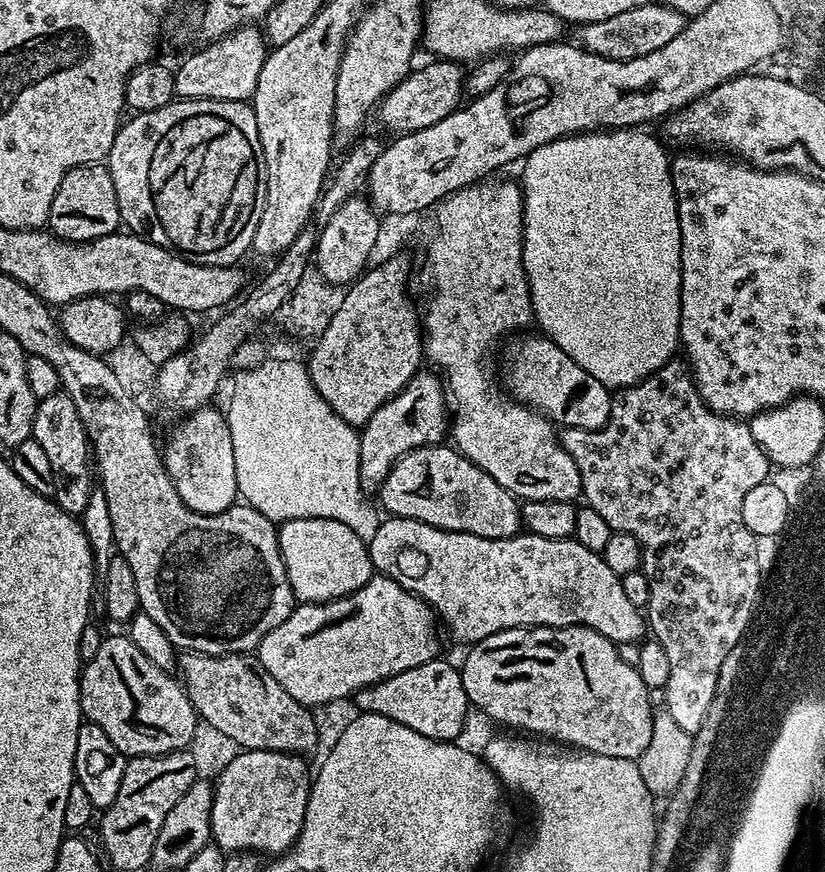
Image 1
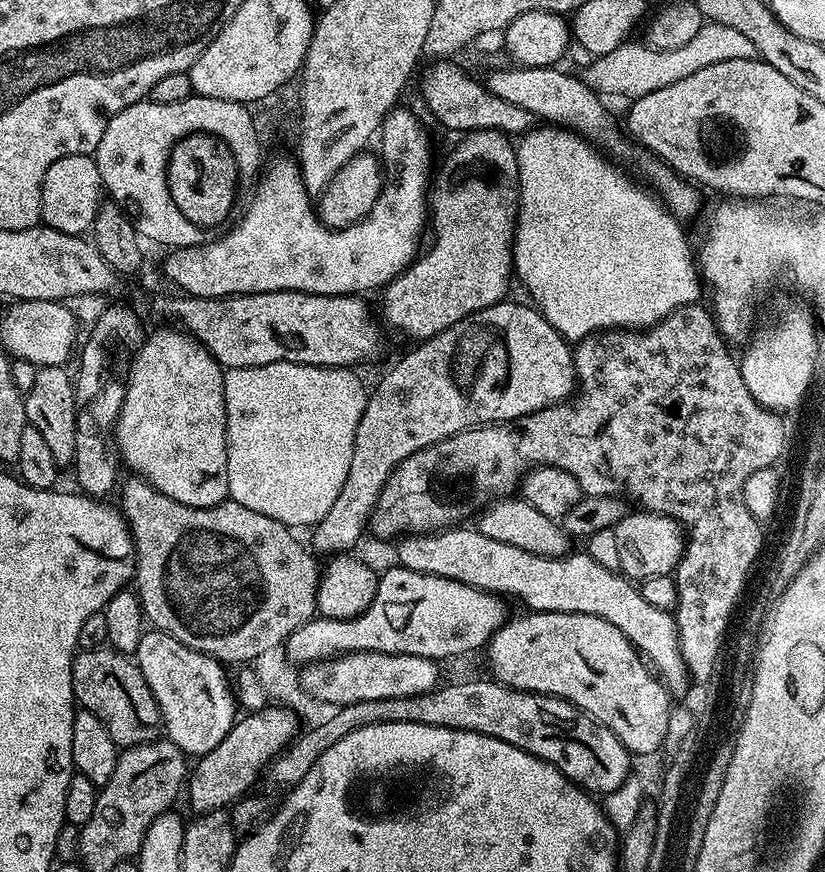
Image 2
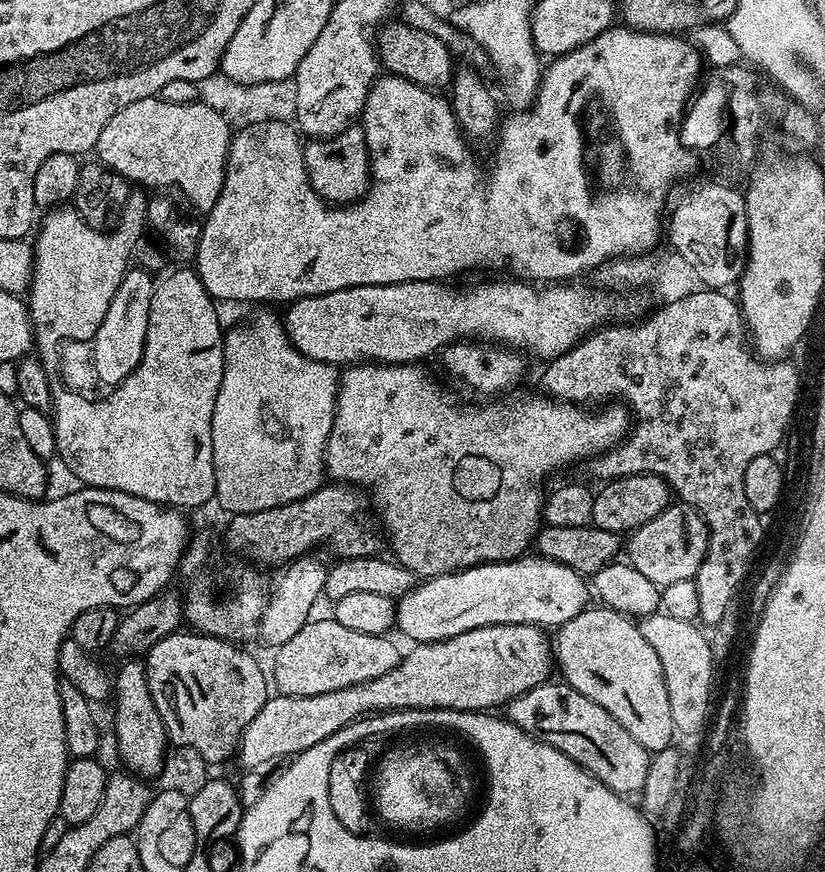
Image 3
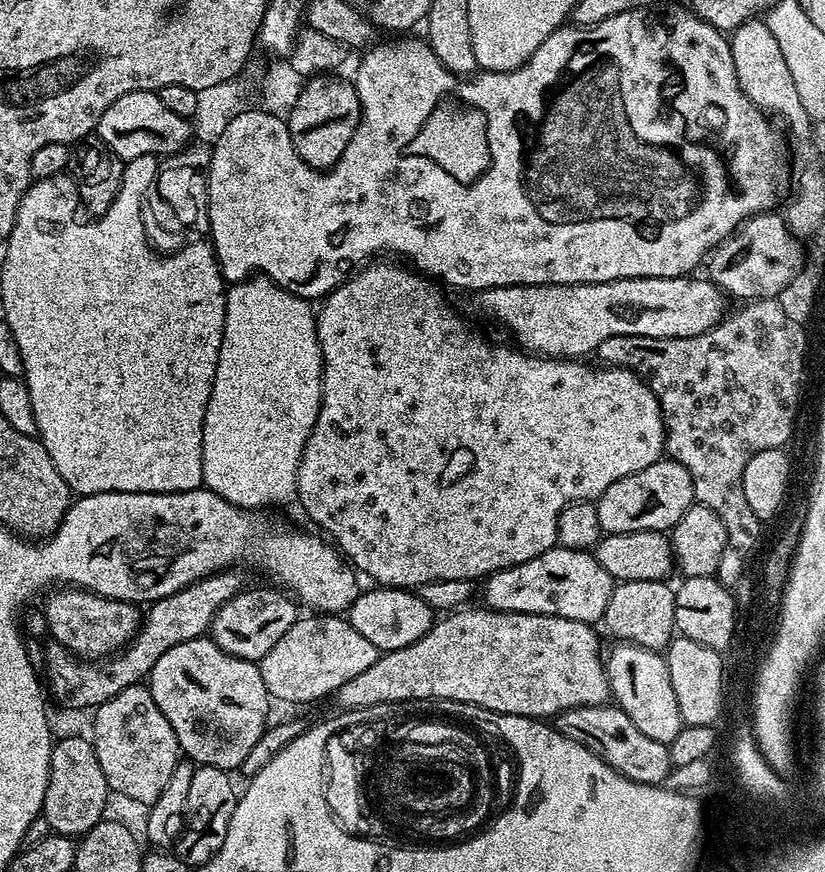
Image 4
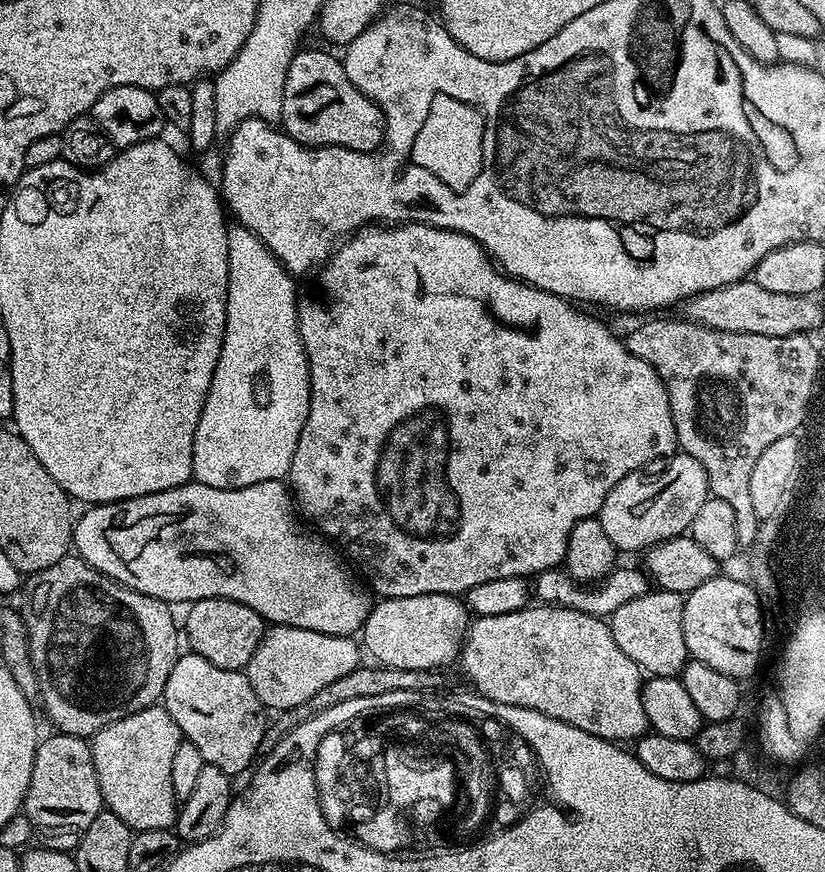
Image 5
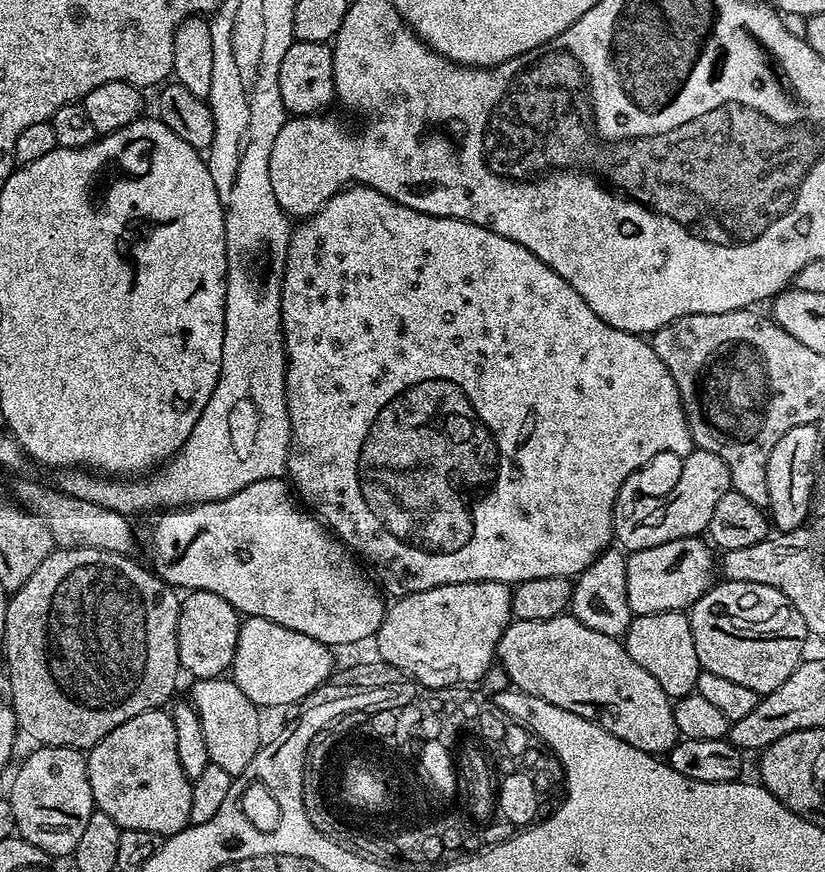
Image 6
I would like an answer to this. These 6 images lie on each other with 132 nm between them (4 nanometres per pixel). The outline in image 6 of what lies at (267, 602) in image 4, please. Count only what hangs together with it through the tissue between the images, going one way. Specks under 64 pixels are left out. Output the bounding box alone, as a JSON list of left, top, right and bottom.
[176,592,241,680]

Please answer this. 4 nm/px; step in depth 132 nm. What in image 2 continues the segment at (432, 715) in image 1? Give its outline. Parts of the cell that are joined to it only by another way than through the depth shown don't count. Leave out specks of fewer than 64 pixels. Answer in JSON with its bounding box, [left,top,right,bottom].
[299,652,441,706]

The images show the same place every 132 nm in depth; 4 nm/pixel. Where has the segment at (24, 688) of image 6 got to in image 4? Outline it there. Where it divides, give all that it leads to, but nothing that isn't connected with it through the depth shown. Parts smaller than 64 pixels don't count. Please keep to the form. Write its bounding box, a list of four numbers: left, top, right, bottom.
[46,586,142,661]

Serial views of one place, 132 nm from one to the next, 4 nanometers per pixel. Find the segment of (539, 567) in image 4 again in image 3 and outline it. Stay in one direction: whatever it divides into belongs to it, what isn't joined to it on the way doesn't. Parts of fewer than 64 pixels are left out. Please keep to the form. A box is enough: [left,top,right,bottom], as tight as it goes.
[395,554,590,644]

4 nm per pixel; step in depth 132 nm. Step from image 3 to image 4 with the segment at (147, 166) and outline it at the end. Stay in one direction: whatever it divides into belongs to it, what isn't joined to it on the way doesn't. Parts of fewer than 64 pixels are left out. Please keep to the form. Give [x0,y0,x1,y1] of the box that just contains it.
[95,92,190,162]

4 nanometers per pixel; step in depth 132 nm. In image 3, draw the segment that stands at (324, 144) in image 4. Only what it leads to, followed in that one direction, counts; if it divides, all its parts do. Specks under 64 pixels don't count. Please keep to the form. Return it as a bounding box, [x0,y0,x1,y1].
[304,126,370,206]

